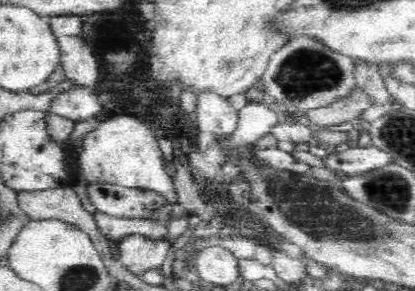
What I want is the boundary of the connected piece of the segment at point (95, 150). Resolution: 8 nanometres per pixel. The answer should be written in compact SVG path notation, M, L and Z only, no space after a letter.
M130 115L112 117L99 122L98 127L84 136L84 145L77 152L77 164L89 184L98 182L118 185L142 192L164 195L170 202L177 202L173 179L166 173L164 153L158 144L160 131Z

